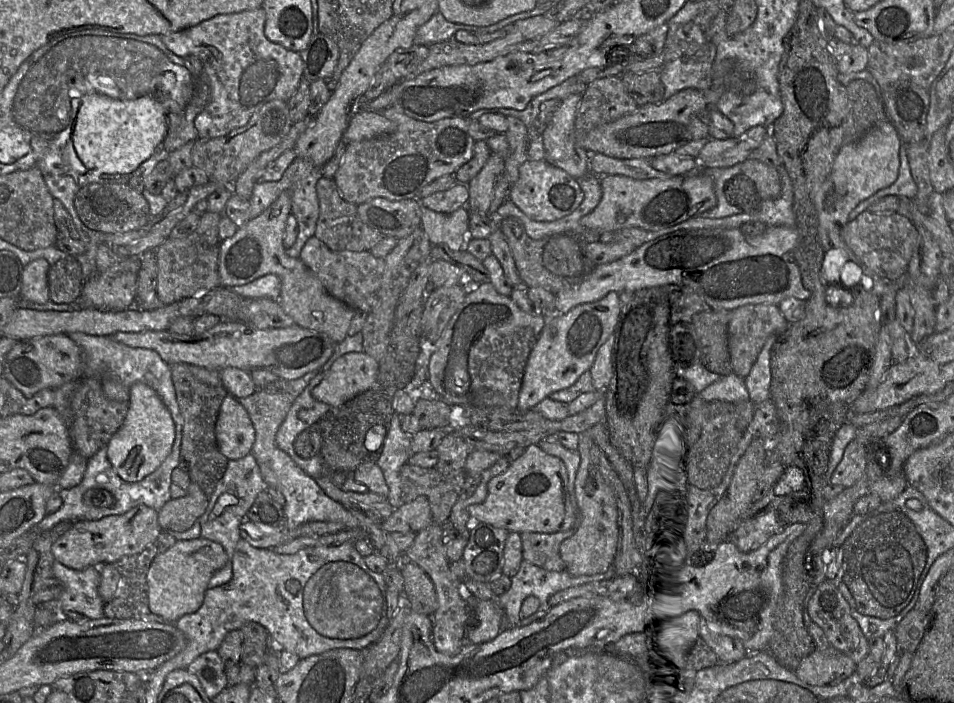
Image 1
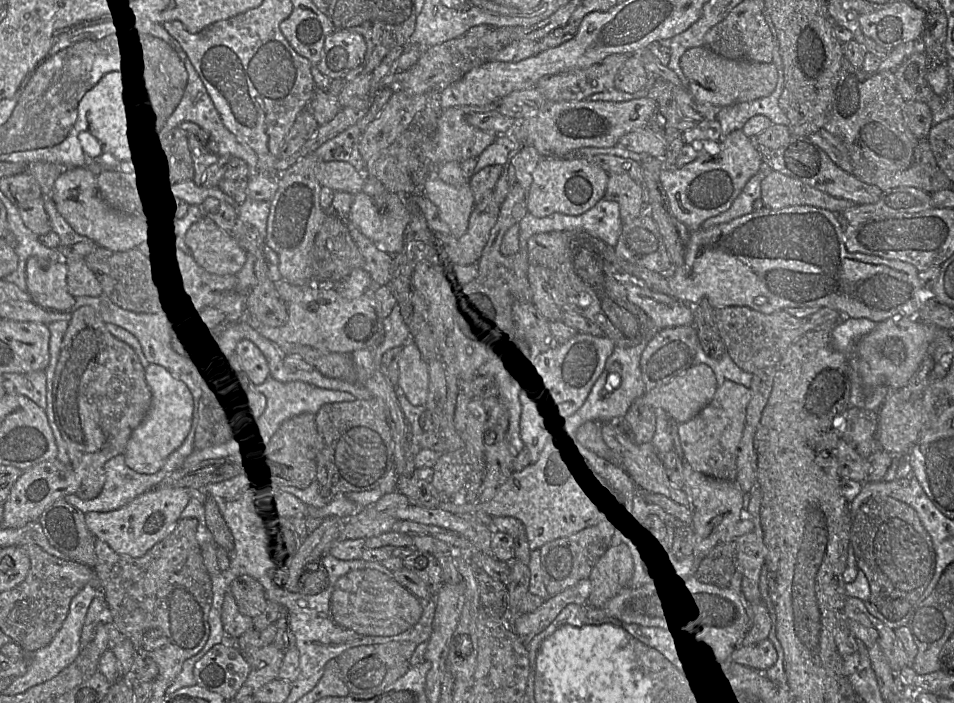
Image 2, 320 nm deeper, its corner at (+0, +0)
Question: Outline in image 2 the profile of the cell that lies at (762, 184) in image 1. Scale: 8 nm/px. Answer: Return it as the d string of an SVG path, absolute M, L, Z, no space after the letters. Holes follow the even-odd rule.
M772 170L763 179L761 199L767 208L776 210L808 205L840 213L856 205L850 200L831 196L776 170Z

